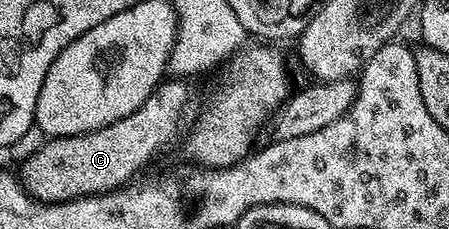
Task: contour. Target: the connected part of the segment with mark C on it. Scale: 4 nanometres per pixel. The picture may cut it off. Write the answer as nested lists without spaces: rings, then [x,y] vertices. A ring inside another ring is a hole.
[[[182,79],[163,80],[162,84],[152,91],[152,95],[144,99],[142,106],[132,111],[132,115],[124,115],[124,119],[116,119],[116,123],[108,123],[108,127],[91,133],[49,138],[44,147],[36,151],[36,155],[28,155],[26,160],[21,162],[19,169],[22,170],[17,170],[16,176],[22,182],[24,191],[44,205],[59,205],[65,201],[75,201],[77,197],[95,197],[97,193],[111,193],[113,189],[121,189],[123,185],[131,184],[139,176],[137,173],[153,157],[160,156],[169,145],[177,143],[178,136],[180,141],[187,132],[195,116],[196,105],[194,109],[194,93],[186,85],[189,84]]]

